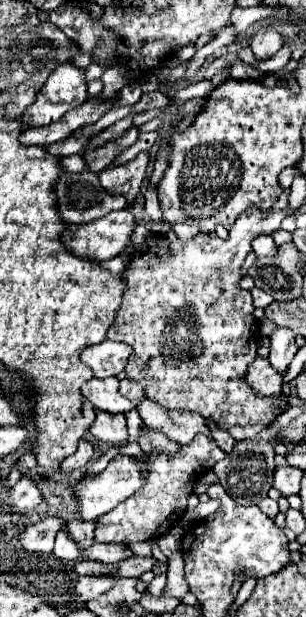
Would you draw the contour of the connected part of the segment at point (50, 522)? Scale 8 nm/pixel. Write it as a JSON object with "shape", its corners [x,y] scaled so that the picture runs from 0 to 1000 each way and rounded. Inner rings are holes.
{"shape":[[[154,838],[114,851],[95,851],[69,864],[69,880],[88,893],[121,893],[121,896],[167,896],[180,864],[199,857],[206,841],[199,838]]]}

